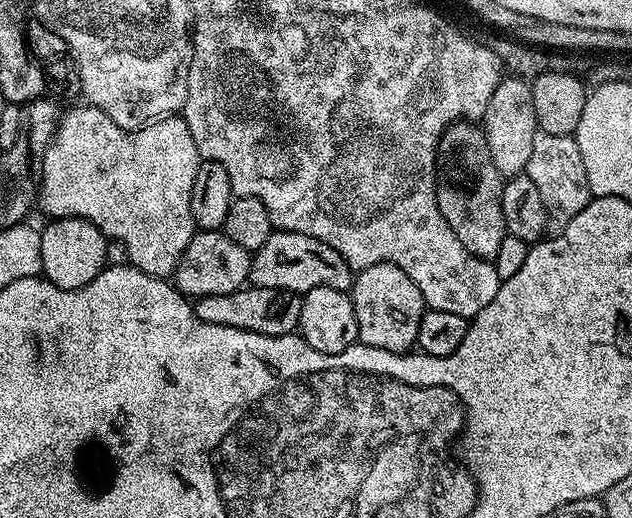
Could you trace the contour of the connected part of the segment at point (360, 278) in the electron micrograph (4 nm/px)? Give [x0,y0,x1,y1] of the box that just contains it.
[352,263,428,353]

